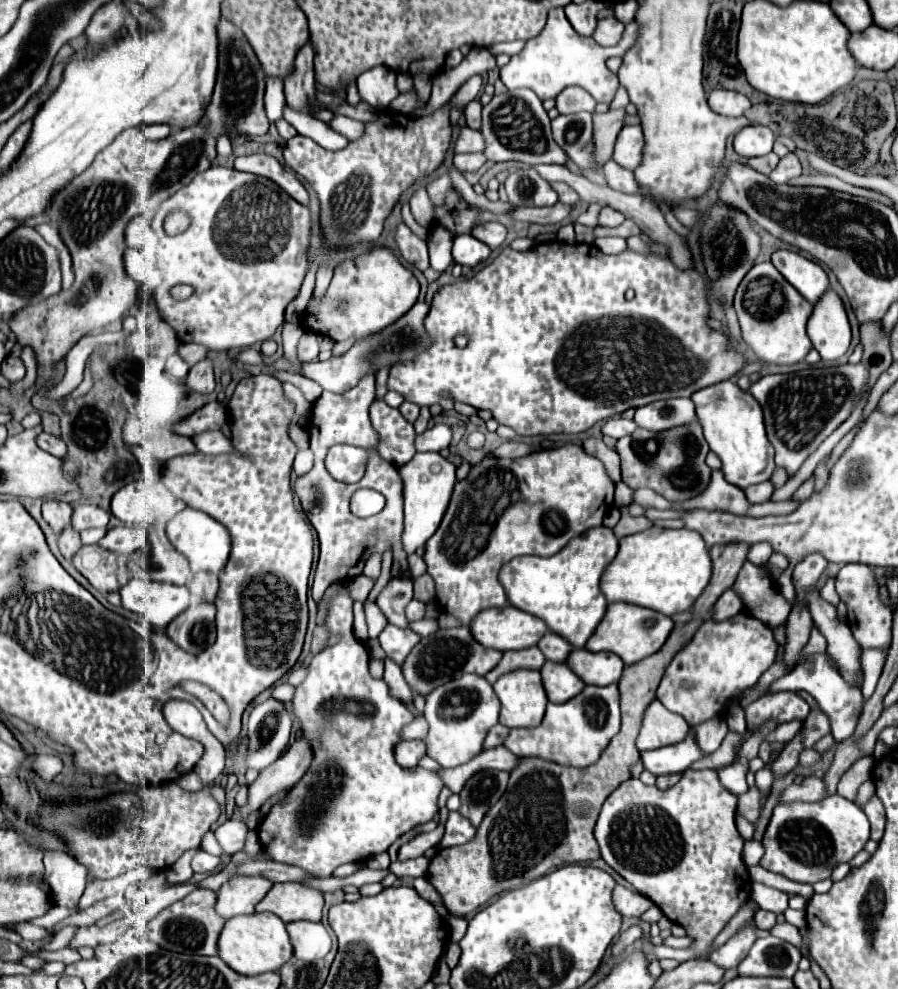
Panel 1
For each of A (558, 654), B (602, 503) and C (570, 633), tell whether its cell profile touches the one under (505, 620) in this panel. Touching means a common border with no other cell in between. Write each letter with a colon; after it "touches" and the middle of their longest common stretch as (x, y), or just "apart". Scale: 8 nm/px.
A: touches (541, 637)
B: touches (486, 608)
C: touches (530, 614)

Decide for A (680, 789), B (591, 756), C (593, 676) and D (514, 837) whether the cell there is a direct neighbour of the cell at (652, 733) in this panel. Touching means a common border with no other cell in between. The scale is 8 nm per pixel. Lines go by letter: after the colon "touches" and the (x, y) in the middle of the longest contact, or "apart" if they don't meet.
A: apart
B: apart
C: apart
D: touches (640, 725)

